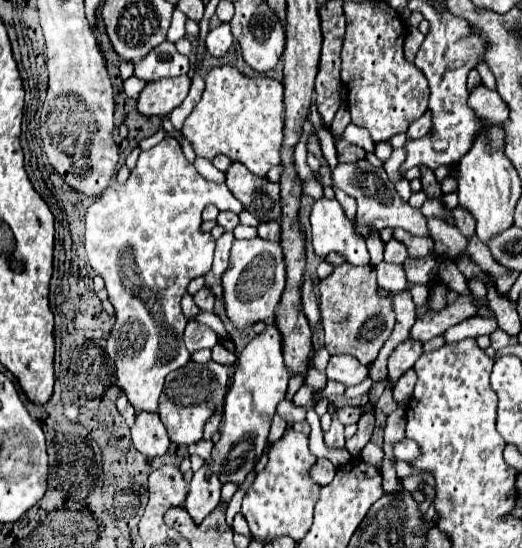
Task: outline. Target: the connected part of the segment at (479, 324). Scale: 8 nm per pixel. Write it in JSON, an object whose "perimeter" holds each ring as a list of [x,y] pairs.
{"perimeter":[[[489,313],[487,317],[471,317],[471,319],[465,319],[463,323],[457,323],[455,327],[447,329],[443,333],[443,337],[449,343],[455,343],[455,341],[461,341],[461,339],[467,339],[467,337],[491,335],[495,329],[497,329],[497,319],[495,319],[493,313]]]}

